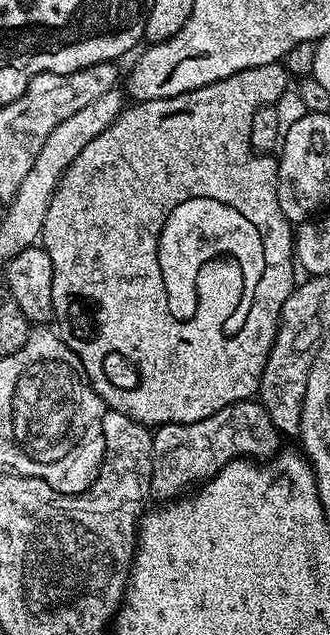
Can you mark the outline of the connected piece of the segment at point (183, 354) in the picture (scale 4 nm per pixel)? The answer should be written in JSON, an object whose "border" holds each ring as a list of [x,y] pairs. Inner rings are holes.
{"border":[[[282,62],[260,64],[256,68],[244,68],[244,72],[236,72],[224,80],[216,80],[204,88],[184,92],[180,96],[127,105],[115,122],[89,141],[84,150],[72,160],[48,204],[40,245],[48,252],[48,256],[52,256],[52,308],[54,318],[59,321],[56,332],[78,357],[88,380],[107,407],[136,420],[141,426],[157,428],[169,422],[199,422],[220,412],[220,408],[228,408],[228,404],[244,402],[257,395],[264,364],[278,331],[284,300],[288,300],[296,285],[296,259],[292,224],[284,216],[284,212],[280,212],[278,163],[269,154],[254,153],[250,146],[250,129],[252,116],[256,116],[260,108],[275,105],[279,96],[287,93],[286,78],[288,79],[288,71]],[[75,303],[88,310],[90,306],[94,313],[92,333],[87,338],[76,337],[74,328],[69,323],[71,307]],[[113,354],[119,354],[138,373],[138,383],[131,390],[122,390],[121,384],[114,382],[113,376],[106,371],[106,361]]]}

